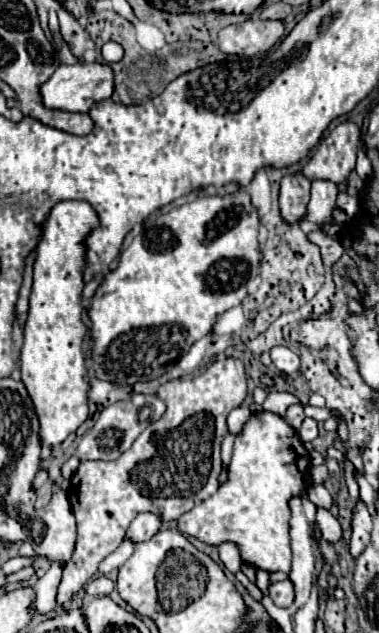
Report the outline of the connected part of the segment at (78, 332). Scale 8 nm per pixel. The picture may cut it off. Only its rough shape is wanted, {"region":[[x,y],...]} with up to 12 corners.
{"region":[[86,201],[58,203],[36,249],[20,351],[42,445],[88,417]]}

